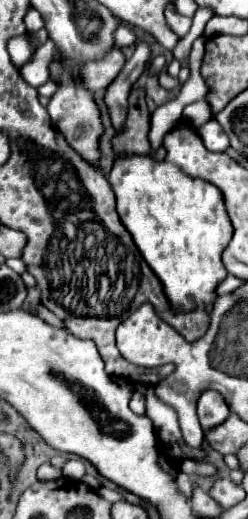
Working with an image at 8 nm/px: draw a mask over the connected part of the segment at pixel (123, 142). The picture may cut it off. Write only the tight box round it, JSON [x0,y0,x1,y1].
[114,89,152,153]

